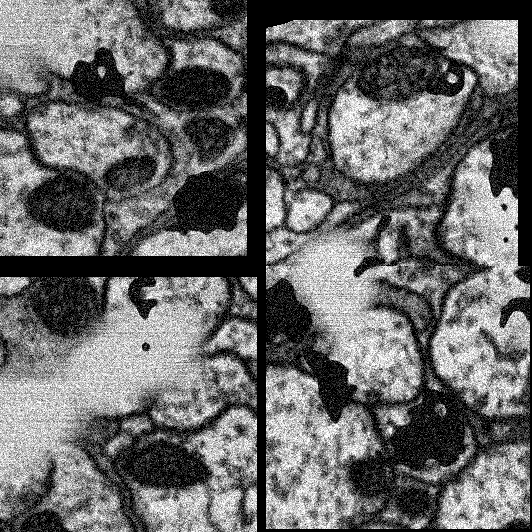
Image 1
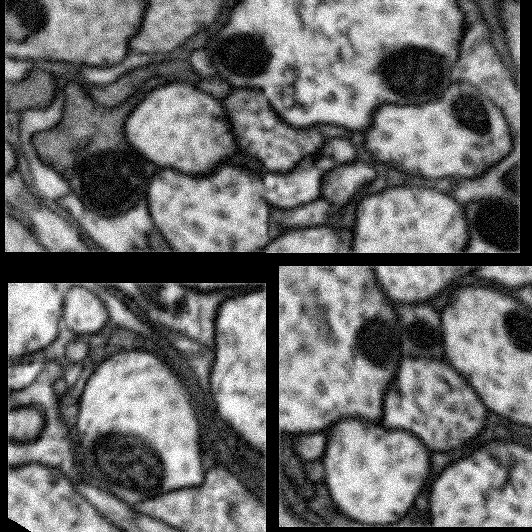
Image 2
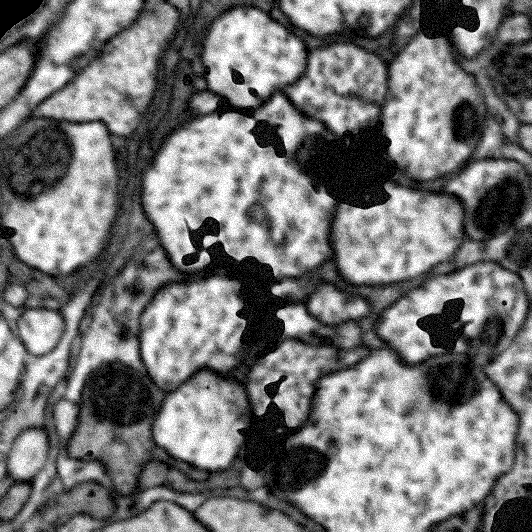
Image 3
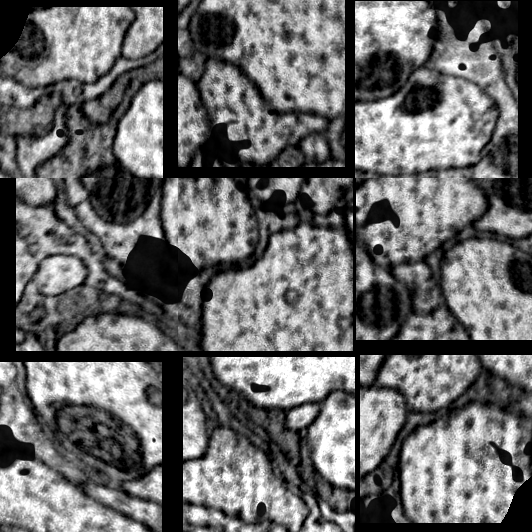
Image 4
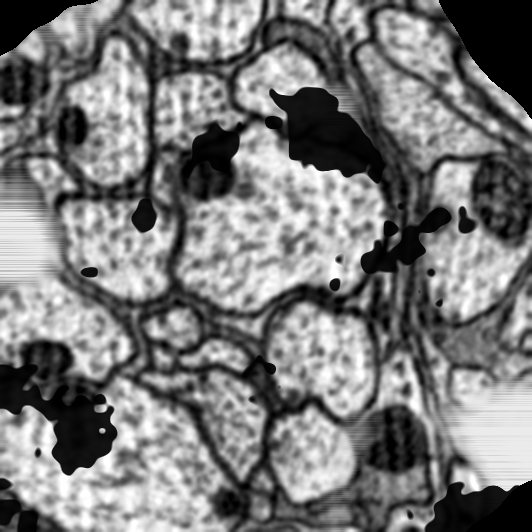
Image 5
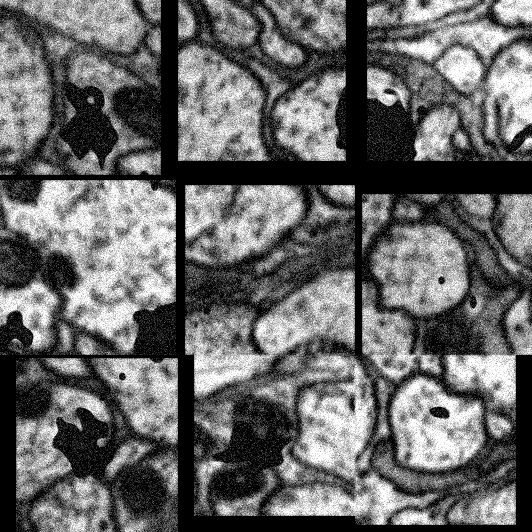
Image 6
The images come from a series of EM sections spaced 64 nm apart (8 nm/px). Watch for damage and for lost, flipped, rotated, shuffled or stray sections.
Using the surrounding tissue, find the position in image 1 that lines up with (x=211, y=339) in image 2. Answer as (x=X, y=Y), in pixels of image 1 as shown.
(x=446, y=210)

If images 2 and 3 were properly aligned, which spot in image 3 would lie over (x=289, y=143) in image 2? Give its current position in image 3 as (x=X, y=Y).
(x=302, y=365)

